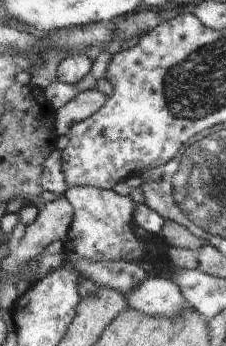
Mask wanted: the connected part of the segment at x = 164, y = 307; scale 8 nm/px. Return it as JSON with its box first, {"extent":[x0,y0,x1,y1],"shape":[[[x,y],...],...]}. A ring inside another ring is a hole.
{"extent":[125,274,189,318],"shape":[[[163,274],[139,280],[135,288],[129,288],[125,298],[129,307],[149,316],[179,318],[189,308],[179,286]]]}

